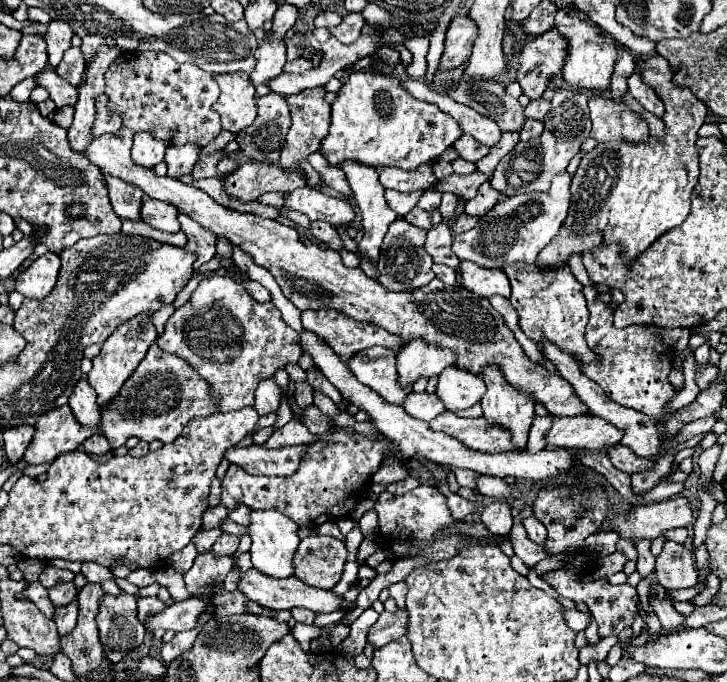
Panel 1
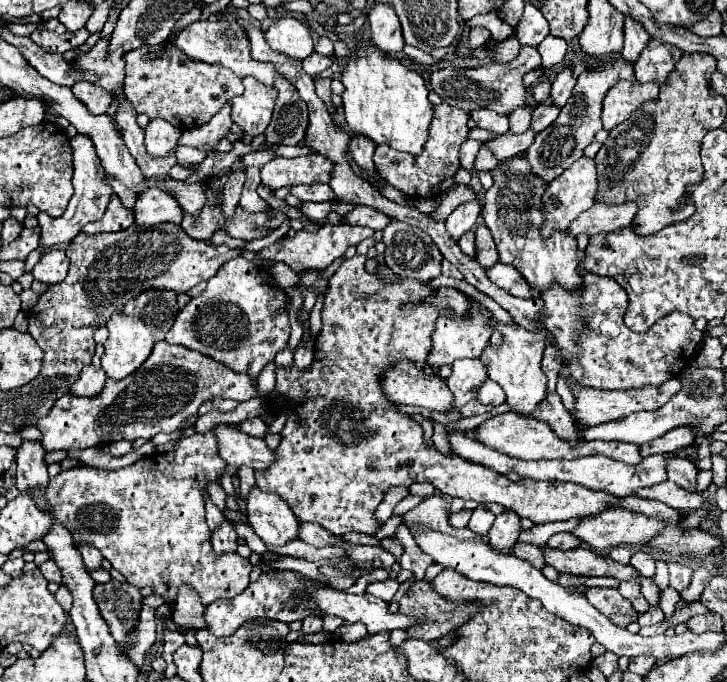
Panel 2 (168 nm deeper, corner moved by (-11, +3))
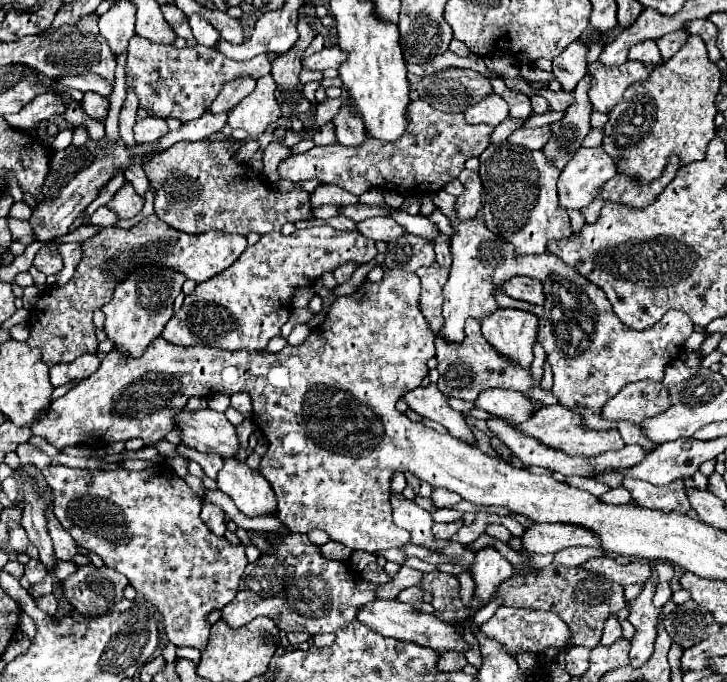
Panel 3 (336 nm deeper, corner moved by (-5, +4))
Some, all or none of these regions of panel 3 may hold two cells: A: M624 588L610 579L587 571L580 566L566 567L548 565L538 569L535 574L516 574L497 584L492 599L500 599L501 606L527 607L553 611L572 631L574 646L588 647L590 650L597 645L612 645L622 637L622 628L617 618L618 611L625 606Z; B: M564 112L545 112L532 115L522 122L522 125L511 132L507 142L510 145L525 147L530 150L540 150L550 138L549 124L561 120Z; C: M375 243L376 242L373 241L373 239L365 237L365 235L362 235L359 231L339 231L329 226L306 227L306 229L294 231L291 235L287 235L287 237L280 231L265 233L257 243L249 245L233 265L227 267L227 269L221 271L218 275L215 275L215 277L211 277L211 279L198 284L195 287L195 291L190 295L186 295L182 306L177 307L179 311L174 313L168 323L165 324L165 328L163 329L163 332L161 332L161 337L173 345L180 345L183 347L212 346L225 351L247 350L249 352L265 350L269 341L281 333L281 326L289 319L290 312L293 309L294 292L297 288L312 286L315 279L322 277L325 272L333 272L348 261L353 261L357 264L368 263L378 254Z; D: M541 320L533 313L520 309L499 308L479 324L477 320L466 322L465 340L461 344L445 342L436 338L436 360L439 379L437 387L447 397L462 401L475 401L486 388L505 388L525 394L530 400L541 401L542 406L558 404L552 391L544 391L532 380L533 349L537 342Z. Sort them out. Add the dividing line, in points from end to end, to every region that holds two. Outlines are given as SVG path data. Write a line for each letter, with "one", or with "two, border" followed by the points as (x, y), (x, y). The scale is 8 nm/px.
A: two, border (616, 614), (612, 613), (604, 621), (600, 644)
B: two, border (547, 126), (544, 124), (533, 127), (519, 127)
C: one
D: two, border (480, 324), (482, 336), (500, 356), (504, 357), (511, 364), (529, 370)

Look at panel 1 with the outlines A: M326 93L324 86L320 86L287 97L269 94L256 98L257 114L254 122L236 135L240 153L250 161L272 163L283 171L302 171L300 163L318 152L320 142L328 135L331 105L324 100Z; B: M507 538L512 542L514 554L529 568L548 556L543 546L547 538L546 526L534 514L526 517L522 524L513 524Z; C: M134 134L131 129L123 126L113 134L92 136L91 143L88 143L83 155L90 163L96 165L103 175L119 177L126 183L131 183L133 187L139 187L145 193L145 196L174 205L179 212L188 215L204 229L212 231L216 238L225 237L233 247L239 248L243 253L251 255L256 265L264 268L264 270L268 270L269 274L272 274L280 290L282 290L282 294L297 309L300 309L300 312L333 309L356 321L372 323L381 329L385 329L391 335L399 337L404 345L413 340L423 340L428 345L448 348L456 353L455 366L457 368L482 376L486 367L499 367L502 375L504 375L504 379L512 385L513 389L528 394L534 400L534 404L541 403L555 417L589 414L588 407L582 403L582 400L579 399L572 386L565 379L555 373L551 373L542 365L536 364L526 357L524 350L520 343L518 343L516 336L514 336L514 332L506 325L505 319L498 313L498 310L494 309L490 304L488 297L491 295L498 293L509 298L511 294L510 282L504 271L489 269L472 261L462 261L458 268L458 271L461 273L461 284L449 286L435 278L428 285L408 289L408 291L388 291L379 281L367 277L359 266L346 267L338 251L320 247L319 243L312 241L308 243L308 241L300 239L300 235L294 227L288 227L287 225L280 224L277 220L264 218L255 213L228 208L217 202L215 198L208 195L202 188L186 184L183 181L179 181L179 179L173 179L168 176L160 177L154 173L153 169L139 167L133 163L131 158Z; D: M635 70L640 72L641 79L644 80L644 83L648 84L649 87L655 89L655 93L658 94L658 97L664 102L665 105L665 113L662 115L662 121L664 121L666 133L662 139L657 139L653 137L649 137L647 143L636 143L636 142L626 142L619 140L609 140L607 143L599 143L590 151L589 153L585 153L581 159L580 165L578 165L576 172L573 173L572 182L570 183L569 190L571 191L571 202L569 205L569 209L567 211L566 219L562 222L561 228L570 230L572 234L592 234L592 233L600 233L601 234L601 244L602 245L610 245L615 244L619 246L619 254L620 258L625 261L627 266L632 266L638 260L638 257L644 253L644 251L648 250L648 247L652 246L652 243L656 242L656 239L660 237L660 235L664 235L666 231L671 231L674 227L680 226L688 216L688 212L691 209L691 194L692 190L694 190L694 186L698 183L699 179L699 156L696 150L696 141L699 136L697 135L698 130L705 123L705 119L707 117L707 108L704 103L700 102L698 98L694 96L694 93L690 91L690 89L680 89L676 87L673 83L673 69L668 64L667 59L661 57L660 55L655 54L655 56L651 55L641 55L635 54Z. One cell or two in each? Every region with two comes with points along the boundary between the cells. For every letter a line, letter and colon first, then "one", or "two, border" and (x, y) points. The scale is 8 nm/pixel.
A: two, border (286, 97), (284, 99), (289, 109), (290, 126), (279, 152), (279, 165)
B: two, border (520, 524), (534, 542), (542, 545)
C: two, border (460, 285), (479, 296), (487, 298)
D: one

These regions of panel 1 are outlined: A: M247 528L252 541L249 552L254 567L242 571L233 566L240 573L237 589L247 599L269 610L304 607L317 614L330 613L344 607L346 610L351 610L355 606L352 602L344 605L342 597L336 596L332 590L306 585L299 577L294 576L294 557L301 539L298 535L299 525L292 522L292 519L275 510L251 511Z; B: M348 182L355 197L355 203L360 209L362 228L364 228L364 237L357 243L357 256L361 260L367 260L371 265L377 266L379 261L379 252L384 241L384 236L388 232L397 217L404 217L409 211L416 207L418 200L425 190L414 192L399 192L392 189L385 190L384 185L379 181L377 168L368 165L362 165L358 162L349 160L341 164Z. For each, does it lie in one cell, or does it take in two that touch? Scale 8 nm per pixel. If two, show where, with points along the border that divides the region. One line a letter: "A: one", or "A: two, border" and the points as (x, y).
A: two, border (252, 568), (272, 577), (293, 576)
B: two, border (385, 190), (385, 201), (399, 216)

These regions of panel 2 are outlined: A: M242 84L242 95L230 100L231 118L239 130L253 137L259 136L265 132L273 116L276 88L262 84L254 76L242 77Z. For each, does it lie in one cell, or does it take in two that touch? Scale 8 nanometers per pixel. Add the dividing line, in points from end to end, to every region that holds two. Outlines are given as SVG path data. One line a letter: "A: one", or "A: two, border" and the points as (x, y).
A: one

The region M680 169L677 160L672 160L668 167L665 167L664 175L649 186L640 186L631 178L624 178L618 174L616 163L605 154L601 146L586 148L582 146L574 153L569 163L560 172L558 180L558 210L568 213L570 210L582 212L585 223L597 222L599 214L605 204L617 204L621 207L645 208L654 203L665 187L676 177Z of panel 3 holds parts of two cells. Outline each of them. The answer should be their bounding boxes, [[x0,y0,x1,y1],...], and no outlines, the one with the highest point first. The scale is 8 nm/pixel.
[[558,146,617,213],[582,160,680,223]]

